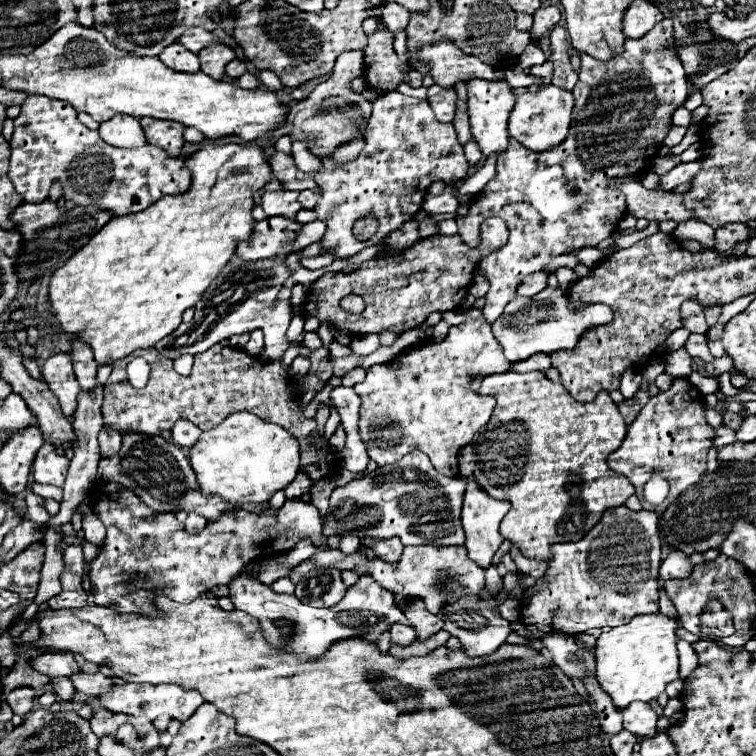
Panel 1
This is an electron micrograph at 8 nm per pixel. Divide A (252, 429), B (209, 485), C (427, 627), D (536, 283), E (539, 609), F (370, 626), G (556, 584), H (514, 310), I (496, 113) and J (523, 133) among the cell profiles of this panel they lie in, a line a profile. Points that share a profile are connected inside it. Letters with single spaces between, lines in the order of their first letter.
A B
C
D
E G
F
H
I
J

